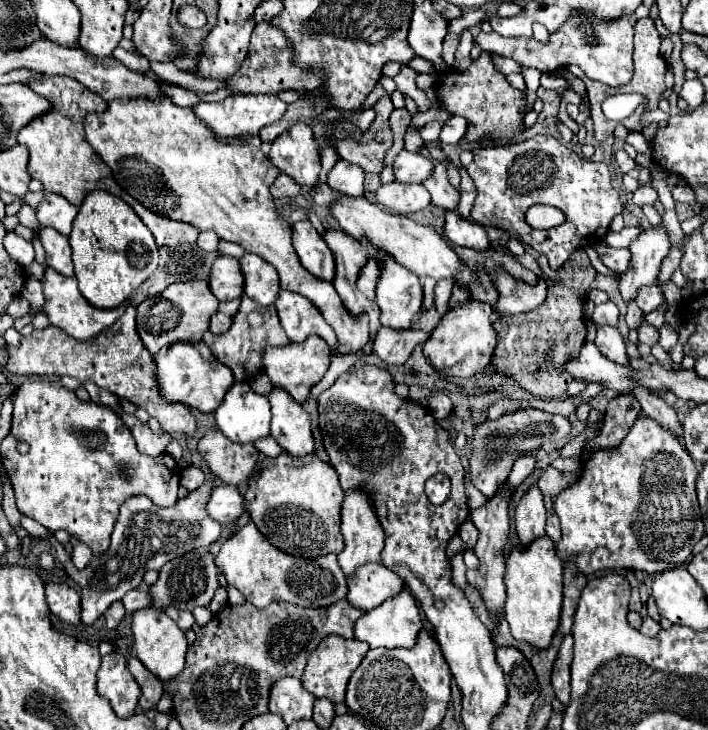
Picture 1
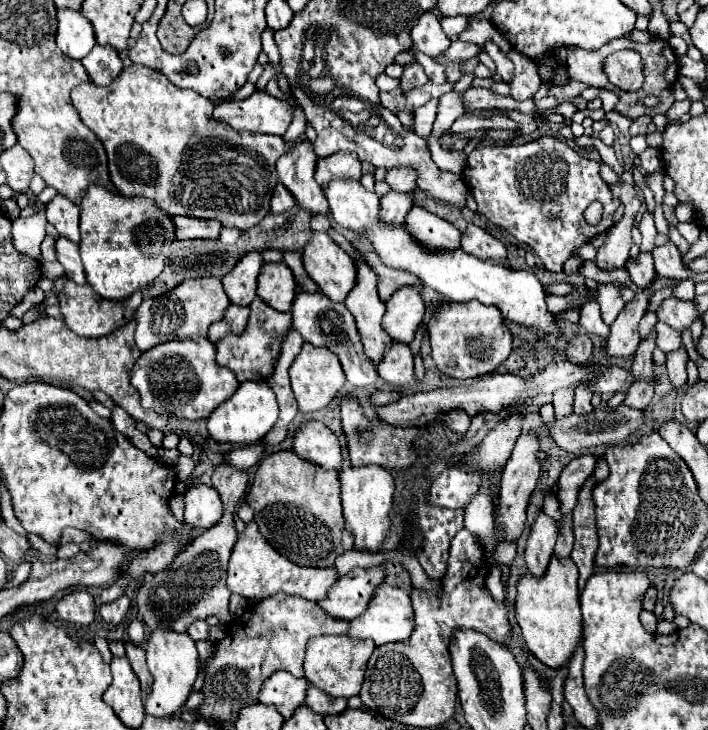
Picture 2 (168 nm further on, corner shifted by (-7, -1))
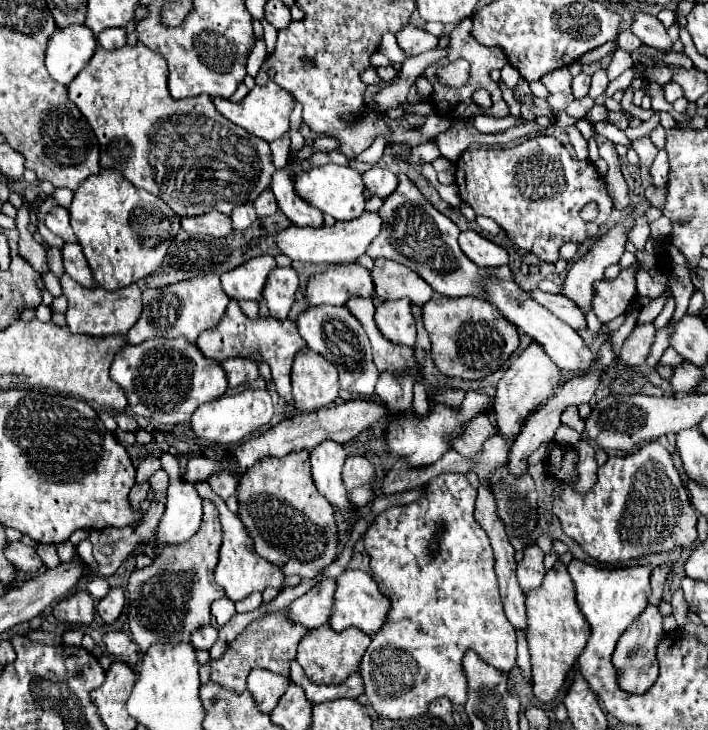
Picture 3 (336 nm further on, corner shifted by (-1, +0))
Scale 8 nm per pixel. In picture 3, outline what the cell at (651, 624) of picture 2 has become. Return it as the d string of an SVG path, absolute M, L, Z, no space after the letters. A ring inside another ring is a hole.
M648 605L644 609L644 613L634 619L634 623L626 629L626 633L620 637L618 647L616 647L616 655L618 659L614 659L616 669L620 671L620 687L628 693L646 693L648 687L654 685L654 681L658 679L658 661L656 661L656 645L660 643L664 635L662 629L662 615L658 611L658 607Z

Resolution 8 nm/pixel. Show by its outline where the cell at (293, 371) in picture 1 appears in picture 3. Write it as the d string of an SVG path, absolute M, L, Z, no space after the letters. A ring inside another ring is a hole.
M300 349L292 365L292 397L298 411L316 411L338 399L340 383L334 363L322 355Z

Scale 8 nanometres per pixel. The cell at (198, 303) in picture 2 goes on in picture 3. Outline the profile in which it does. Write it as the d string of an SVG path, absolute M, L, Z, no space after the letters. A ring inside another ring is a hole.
M204 275L204 277L180 281L180 283L164 287L164 289L148 289L142 293L144 309L142 309L140 319L128 331L128 341L132 345L138 345L138 343L142 343L146 339L154 339L154 337L174 339L174 337L184 335L194 343L202 331L218 325L220 317L226 311L228 301L230 301L228 295L222 291L222 287L218 283L218 275Z

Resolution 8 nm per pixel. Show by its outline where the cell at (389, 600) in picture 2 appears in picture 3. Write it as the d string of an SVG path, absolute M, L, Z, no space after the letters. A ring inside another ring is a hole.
M346 569L340 577L336 577L338 589L334 595L334 611L330 617L330 627L334 631L344 631L348 627L358 627L366 635L374 635L382 629L390 613L390 599L380 591L378 583L372 579L370 573Z

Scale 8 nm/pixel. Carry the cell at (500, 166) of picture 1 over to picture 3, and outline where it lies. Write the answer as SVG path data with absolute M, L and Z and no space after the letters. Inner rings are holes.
M548 135L546 149L538 139L528 139L516 147L464 151L456 161L454 183L462 201L468 203L476 215L494 219L514 245L544 263L556 263L558 249L566 241L586 241L594 237L612 211L612 201L596 167L590 161L574 159L558 139ZM588 201L596 201L600 207L598 219L592 223L580 219L580 209Z

